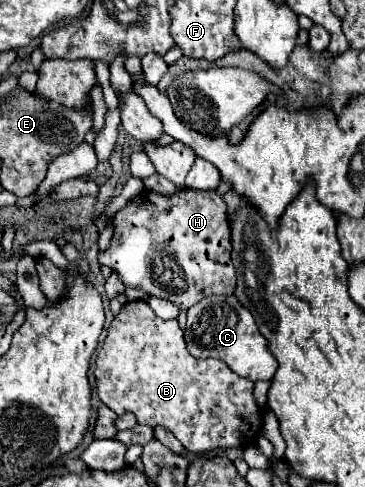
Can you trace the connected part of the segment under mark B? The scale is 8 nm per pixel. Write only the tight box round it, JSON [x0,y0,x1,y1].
[97,301,263,453]

